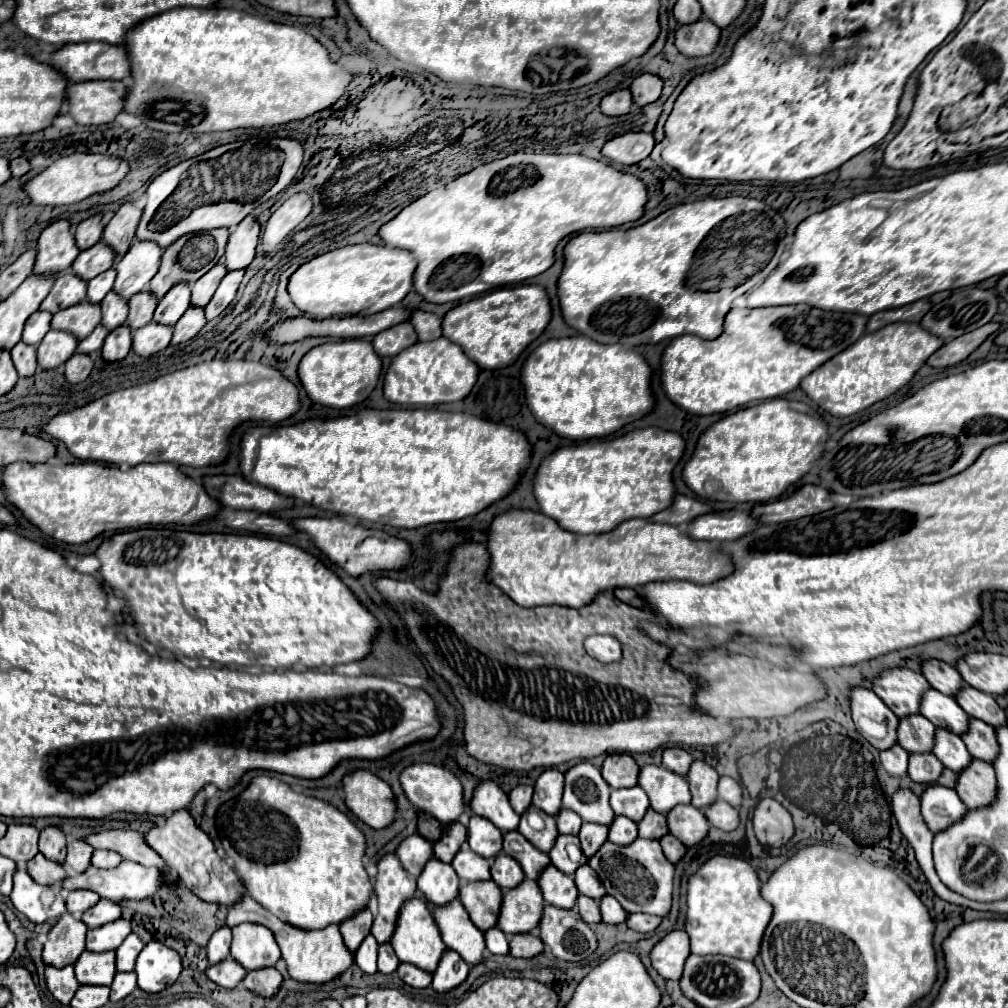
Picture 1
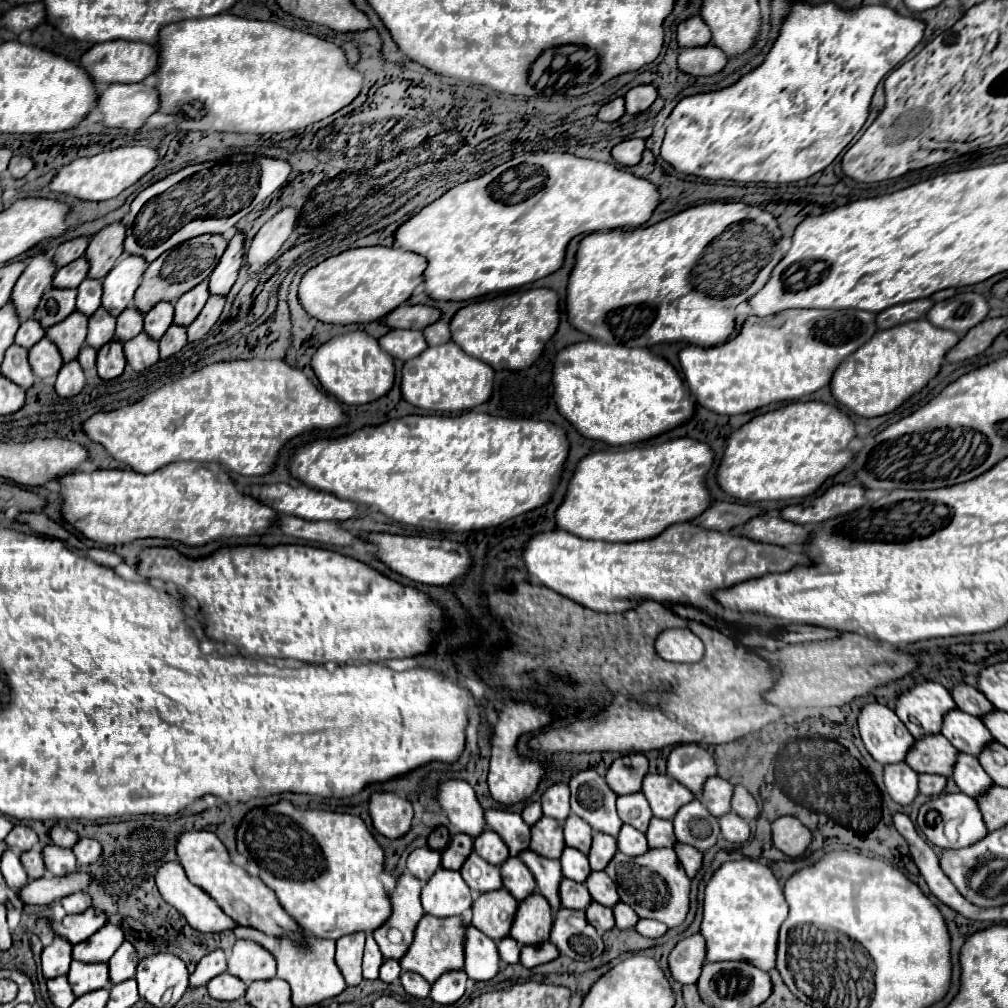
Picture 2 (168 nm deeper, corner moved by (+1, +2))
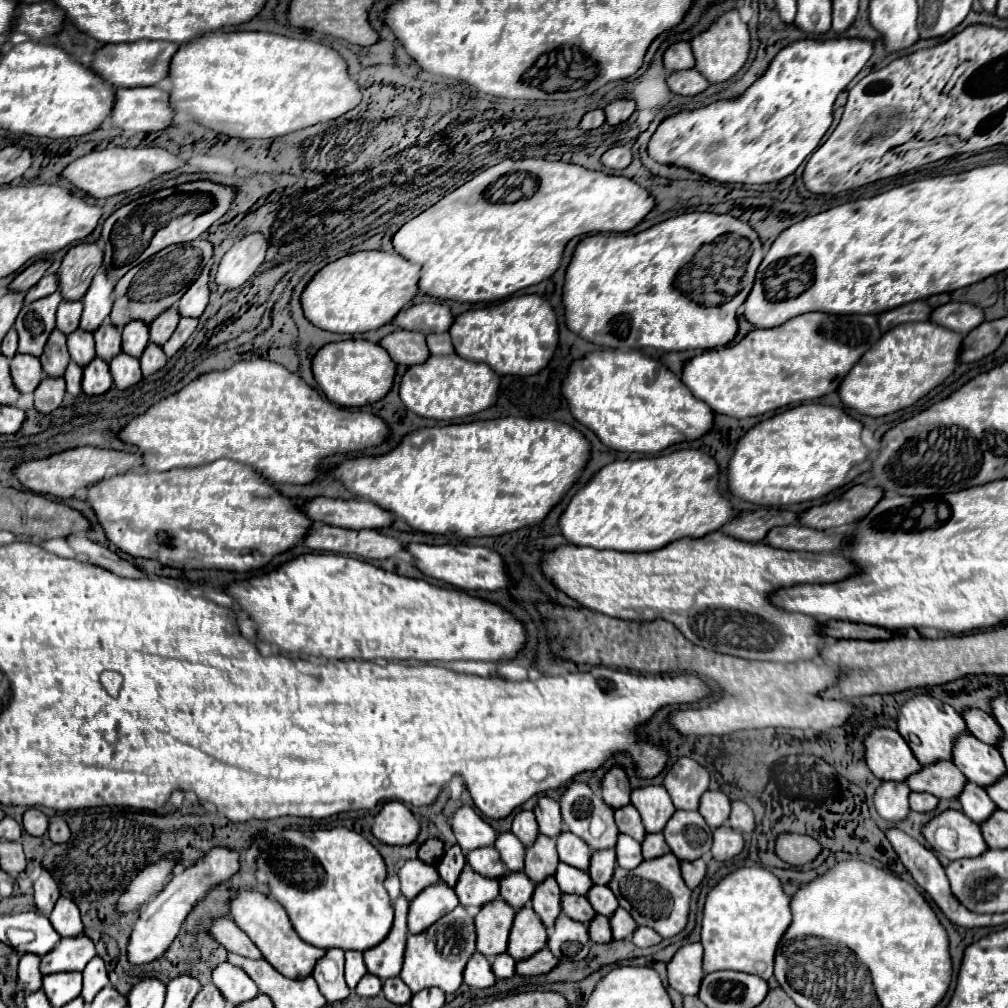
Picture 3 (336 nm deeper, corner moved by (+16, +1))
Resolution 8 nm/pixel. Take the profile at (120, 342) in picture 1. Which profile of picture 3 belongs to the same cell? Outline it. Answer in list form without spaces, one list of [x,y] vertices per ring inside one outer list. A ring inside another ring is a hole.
[[[94,359],[88,367],[84,367],[84,377],[82,377],[82,391],[92,397],[92,395],[102,395],[110,389],[112,377],[108,363],[102,359]]]

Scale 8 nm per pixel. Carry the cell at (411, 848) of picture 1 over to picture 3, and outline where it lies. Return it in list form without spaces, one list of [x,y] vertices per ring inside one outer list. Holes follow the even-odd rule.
[[[410,859],[406,861],[400,871],[398,871],[398,877],[400,877],[400,893],[412,901],[420,891],[424,891],[426,887],[430,885],[436,885],[440,883],[440,873],[434,865],[428,865],[420,859]]]

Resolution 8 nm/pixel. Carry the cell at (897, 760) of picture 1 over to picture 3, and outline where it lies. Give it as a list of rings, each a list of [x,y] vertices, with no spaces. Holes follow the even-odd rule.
[[[884,781],[874,795],[874,805],[878,815],[890,823],[904,821],[910,813],[908,795],[910,795],[910,787],[906,783]]]

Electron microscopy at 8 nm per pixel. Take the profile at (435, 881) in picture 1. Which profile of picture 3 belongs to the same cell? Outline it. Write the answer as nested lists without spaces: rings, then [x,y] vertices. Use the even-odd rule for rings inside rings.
[[[444,881],[436,887],[428,887],[428,891],[422,891],[410,903],[408,933],[416,935],[416,933],[426,931],[432,923],[436,923],[440,917],[444,917],[456,905],[458,905],[456,893]]]

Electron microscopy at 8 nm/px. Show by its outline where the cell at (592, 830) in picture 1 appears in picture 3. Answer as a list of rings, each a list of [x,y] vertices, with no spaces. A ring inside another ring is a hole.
[[[604,849],[596,851],[592,855],[592,863],[588,869],[588,875],[596,885],[608,885],[612,881],[612,873],[616,867],[616,851],[614,849]]]

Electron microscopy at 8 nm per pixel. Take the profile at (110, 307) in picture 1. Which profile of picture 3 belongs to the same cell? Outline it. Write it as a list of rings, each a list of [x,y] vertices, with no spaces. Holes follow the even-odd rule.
[[[76,331],[68,337],[68,351],[74,363],[86,367],[94,357],[94,335],[88,331]]]

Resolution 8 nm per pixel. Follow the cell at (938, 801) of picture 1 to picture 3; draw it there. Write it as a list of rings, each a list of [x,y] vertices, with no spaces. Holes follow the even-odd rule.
[[[950,809],[950,811],[940,813],[936,819],[932,819],[930,823],[926,823],[926,827],[924,827],[922,833],[928,839],[928,843],[932,845],[932,849],[936,853],[942,853],[950,861],[978,857],[978,855],[982,855],[982,853],[988,851],[988,845],[986,845],[986,841],[982,837],[980,827],[976,827],[976,823],[972,823],[972,819],[968,819],[960,811],[952,811]],[[940,827],[950,829],[950,833],[952,833],[950,847],[940,847],[936,843],[936,831]]]

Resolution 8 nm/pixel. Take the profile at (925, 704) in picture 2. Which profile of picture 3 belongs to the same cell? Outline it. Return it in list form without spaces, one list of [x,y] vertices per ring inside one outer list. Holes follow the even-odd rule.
[[[914,695],[902,705],[898,717],[898,733],[908,741],[908,747],[922,765],[934,765],[938,761],[952,761],[954,741],[968,733],[968,727],[958,711],[950,705],[934,699],[932,695]]]

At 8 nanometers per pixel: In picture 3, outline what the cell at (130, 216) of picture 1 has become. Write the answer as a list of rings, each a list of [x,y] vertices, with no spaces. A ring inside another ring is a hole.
[[[80,243],[80,245],[74,245],[74,247],[64,255],[62,265],[60,265],[58,273],[56,273],[56,275],[58,275],[58,283],[60,283],[62,299],[64,299],[64,301],[80,301],[80,299],[84,297],[84,293],[88,291],[90,281],[92,281],[92,275],[96,273],[96,269],[98,269],[100,265],[102,265],[102,251],[98,249],[96,243]],[[88,265],[92,267],[90,277],[88,277],[86,281],[80,281],[80,275],[82,275],[82,271],[84,271]]]

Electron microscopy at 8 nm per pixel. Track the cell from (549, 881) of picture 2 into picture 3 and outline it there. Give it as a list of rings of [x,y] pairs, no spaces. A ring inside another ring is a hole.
[[[554,877],[536,885],[536,891],[532,895],[532,907],[548,929],[554,927],[556,917],[562,913],[560,901],[562,901],[562,891]]]

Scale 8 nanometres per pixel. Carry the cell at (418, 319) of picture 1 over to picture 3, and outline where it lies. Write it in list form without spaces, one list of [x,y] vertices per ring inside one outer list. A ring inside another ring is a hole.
[[[432,333],[432,335],[428,335],[426,341],[428,341],[428,349],[430,349],[432,355],[452,355],[452,353],[456,353],[448,333],[440,333],[440,335]]]

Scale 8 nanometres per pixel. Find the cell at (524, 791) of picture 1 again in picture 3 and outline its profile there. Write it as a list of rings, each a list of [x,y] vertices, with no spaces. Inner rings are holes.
[[[520,811],[520,813],[514,817],[512,833],[524,843],[524,847],[532,847],[534,841],[536,841],[536,837],[540,835],[534,813],[532,813],[532,811]]]

